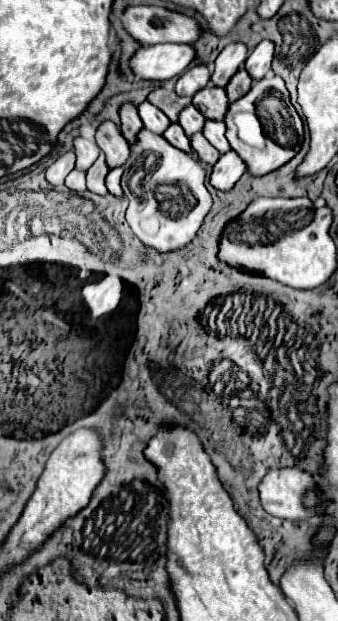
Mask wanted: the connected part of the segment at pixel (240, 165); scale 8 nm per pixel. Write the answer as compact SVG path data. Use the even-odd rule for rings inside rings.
M230 150L224 156L220 156L220 160L214 164L210 182L218 190L230 190L240 180L244 170L246 164L242 162L242 158L234 150Z

